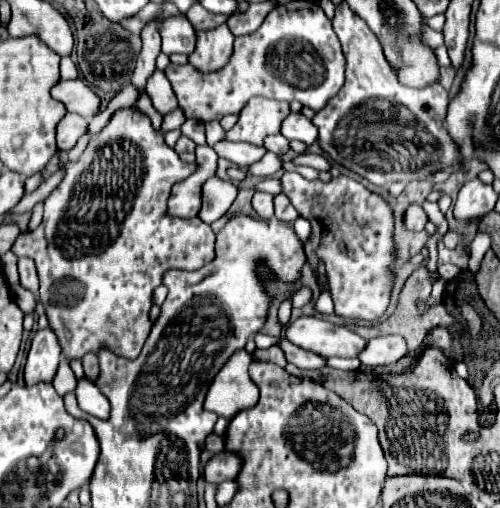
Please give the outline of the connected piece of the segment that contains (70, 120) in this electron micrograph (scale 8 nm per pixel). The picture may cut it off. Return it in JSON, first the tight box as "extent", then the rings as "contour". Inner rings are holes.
{"extent":[55,113,87,151],"contour":[[[65,113],[65,117],[57,123],[57,131],[55,131],[57,147],[61,151],[69,151],[85,131],[87,131],[85,117],[81,117],[77,113]]]}

